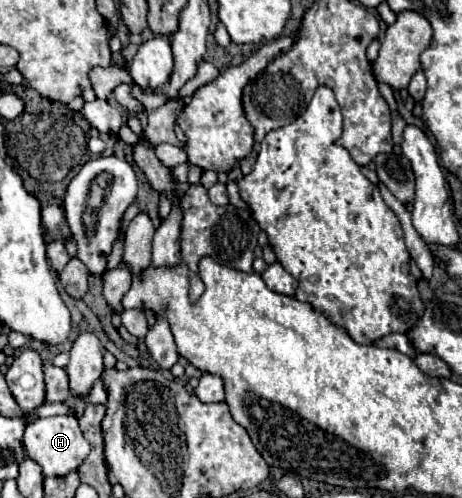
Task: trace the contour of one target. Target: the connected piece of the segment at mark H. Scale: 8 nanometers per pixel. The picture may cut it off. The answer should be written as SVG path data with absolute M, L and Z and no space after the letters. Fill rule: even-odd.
M51 416L39 422L33 422L25 430L23 444L25 444L27 456L41 466L45 478L47 476L67 476L69 472L77 470L91 452L91 446L81 434L75 416Z

